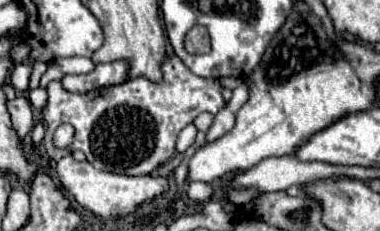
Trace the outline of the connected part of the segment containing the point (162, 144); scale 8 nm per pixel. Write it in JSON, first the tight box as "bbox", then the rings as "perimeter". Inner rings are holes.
{"bbox":[41,55,225,175],"perimeter":[[[171,55],[163,61],[163,81],[161,83],[151,83],[145,77],[131,79],[113,87],[103,87],[91,93],[69,93],[63,89],[59,81],[51,81],[47,85],[47,105],[41,109],[41,119],[45,123],[45,151],[53,161],[59,161],[65,157],[65,153],[73,151],[83,151],[87,155],[87,161],[99,169],[99,171],[109,171],[109,173],[121,173],[121,175],[147,175],[155,167],[163,165],[175,155],[175,141],[179,131],[189,125],[199,113],[211,113],[215,115],[221,107],[225,107],[225,101],[221,97],[221,85],[217,79],[203,79],[193,75],[183,61],[177,55]],[[69,123],[75,127],[75,141],[67,149],[57,149],[53,147],[53,133],[59,125]]]}

